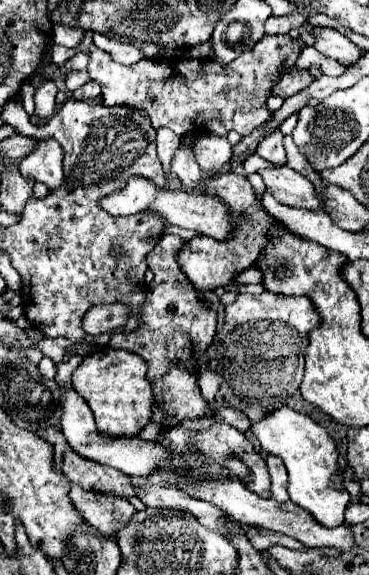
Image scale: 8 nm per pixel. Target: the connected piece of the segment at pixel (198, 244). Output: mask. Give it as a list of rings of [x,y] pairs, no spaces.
[[[222,173],[218,177],[212,177],[206,181],[206,191],[210,195],[222,199],[232,209],[232,219],[236,223],[236,229],[234,229],[234,237],[228,241],[216,241],[210,237],[194,237],[186,245],[182,245],[182,249],[178,253],[178,263],[198,291],[228,287],[228,285],[236,283],[234,277],[238,273],[246,271],[248,267],[252,267],[258,259],[258,253],[262,253],[268,247],[268,243],[270,243],[268,233],[276,225],[274,223],[276,219],[260,205],[260,201],[256,199],[254,187],[250,185],[250,181],[244,175]]]

